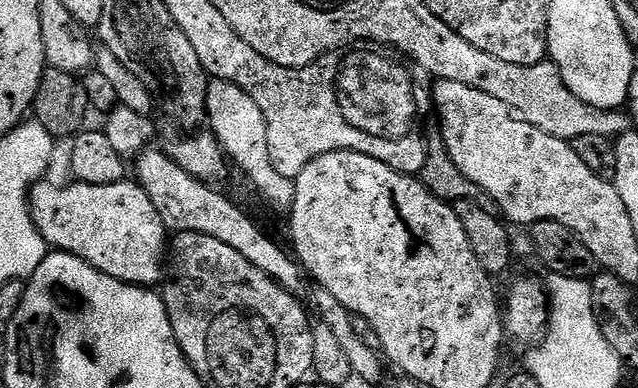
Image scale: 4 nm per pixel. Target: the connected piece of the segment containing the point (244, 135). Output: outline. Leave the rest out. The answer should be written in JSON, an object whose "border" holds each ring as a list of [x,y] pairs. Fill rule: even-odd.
{"border":[[[209,80],[207,124],[216,134],[220,145],[233,166],[236,165],[252,180],[252,185],[272,205],[284,211],[291,210],[296,187],[291,177],[278,175],[276,164],[270,159],[268,120],[246,89],[229,81]],[[212,124],[212,125],[211,125]]]}

